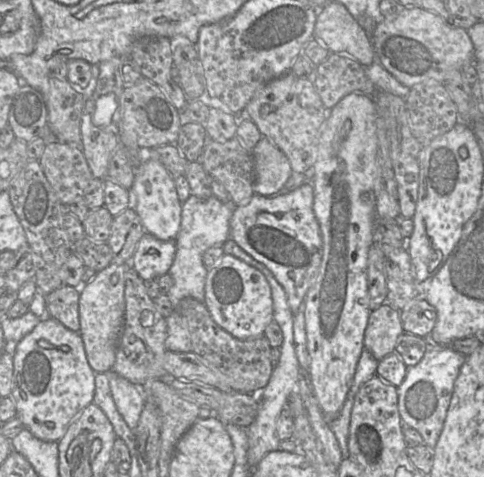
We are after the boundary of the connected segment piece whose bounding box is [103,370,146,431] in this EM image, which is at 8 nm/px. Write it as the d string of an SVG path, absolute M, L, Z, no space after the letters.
M113 370L103 373L108 377L112 398L118 412L128 427L134 431L146 403L145 388L143 385L130 382Z

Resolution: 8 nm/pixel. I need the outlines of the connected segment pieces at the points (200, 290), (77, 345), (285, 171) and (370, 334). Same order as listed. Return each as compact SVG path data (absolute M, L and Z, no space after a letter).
M190 195L182 204L180 229L175 239L176 253L173 264L167 272L173 278L174 285L166 296L169 297L174 308L179 301L187 297L204 303L208 269L202 257L208 248L222 246L230 238L230 219L233 208L231 203L223 203L214 195L207 199Z
M56 319L40 320L40 323L22 340L13 351L14 386L10 397L14 400L17 417L36 438L57 442L68 425L84 408L93 403L96 373L90 367L84 343L79 333L66 328Z
M262 137L252 149L254 160L254 194L277 195L293 174L286 155L268 138Z
M381 305L370 312L364 347L379 362L395 352L397 339L403 333L400 311L390 305Z

